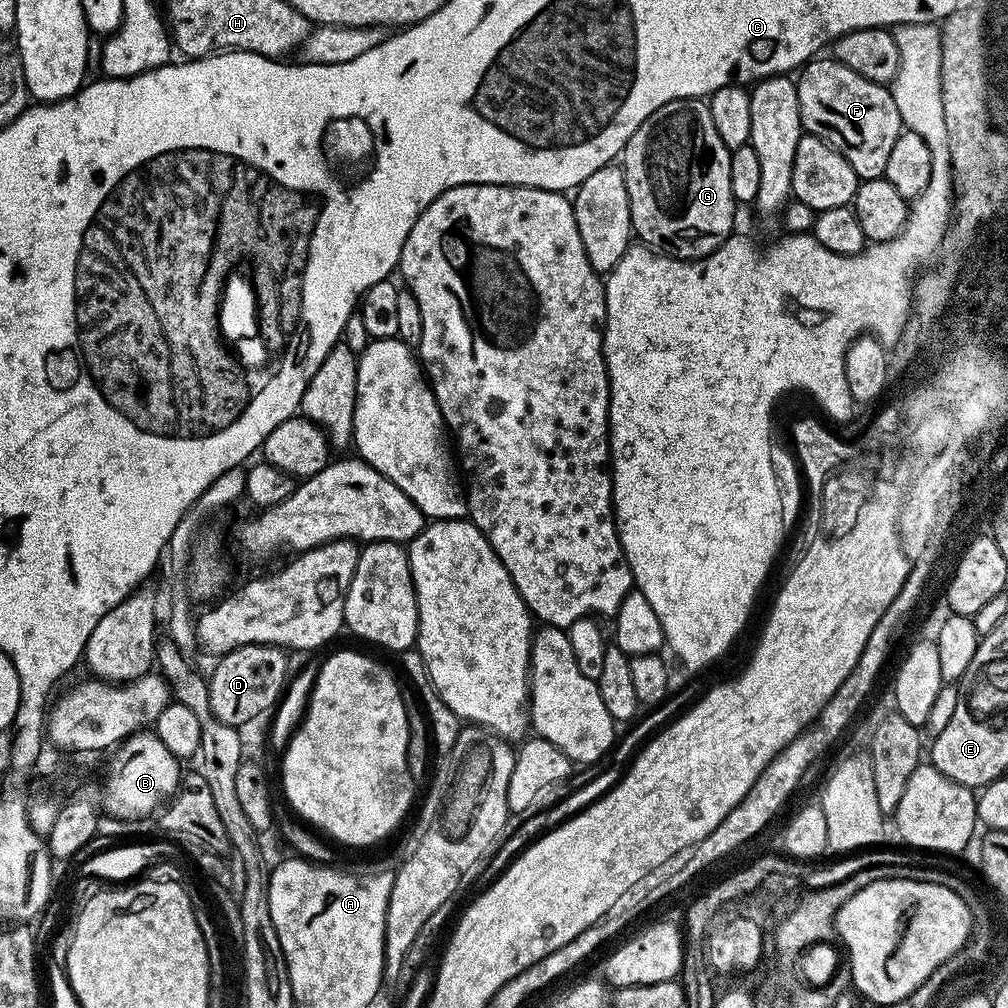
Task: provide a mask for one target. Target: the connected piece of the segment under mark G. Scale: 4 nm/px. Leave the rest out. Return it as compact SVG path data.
M693 98L691 100L666 102L666 106L654 110L654 114L650 114L650 118L646 118L646 122L642 122L642 126L638 126L638 130L634 130L634 134L626 142L622 153L626 194L630 198L632 230L638 237L639 243L653 250L659 250L667 255L674 256L678 260L700 260L703 256L709 256L711 252L721 248L728 241L728 237L733 235L735 228L732 227L736 224L736 211L738 211L736 199L730 190L731 157L731 151L722 142L722 138L718 138L718 130L714 130L714 118L710 118L710 110L703 99Z

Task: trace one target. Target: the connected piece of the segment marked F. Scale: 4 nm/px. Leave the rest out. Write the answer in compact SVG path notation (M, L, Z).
M813 58L799 69L796 89L800 126L807 135L822 138L856 171L861 181L878 180L886 170L890 150L898 142L902 125L891 91L875 84L835 58Z

